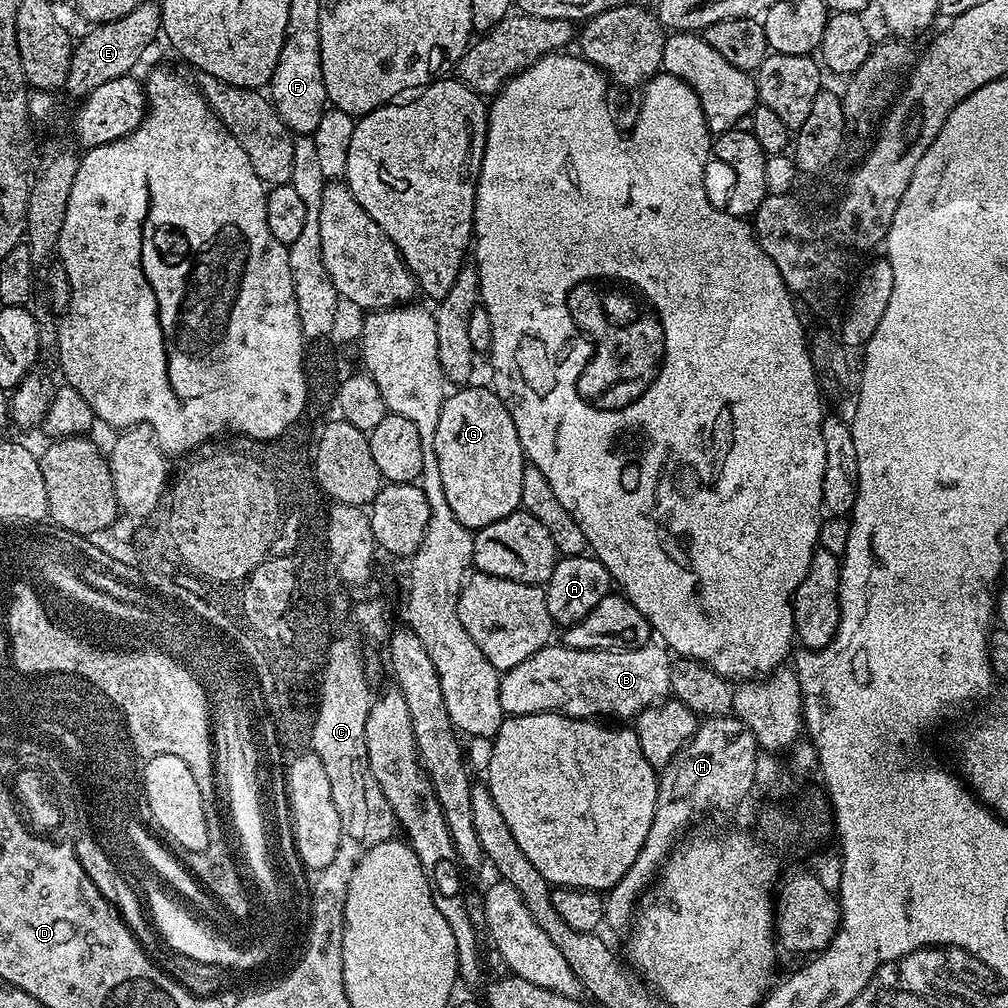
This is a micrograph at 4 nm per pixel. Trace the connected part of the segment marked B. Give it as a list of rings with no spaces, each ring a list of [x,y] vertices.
[[[549,642],[545,644],[542,650],[530,654],[530,658],[526,658],[526,662],[518,662],[518,666],[507,669],[507,671],[501,675],[498,698],[502,702],[502,710],[508,716],[529,716],[530,714],[538,714],[539,712],[563,712],[565,716],[574,716],[577,718],[608,718],[604,716],[621,716],[621,718],[624,719],[621,721],[628,722],[636,717],[642,709],[650,708],[653,704],[663,701],[665,697],[671,693],[673,661],[671,659],[668,660],[667,655],[669,656],[669,653],[656,642],[649,642],[642,645],[640,648],[621,648],[619,650],[601,650],[598,648],[594,650],[578,650],[577,648],[568,648],[563,642]]]

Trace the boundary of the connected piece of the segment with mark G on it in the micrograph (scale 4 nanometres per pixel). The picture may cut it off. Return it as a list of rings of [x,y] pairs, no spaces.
[[[460,386],[453,394],[445,395],[444,405],[435,430],[431,455],[436,455],[434,466],[442,478],[442,490],[446,494],[446,502],[454,512],[454,518],[462,522],[462,526],[470,529],[485,528],[521,507],[522,474],[526,457],[524,447],[518,438],[518,430],[514,426],[514,418],[510,418],[510,410],[498,398],[491,387],[472,388]]]

